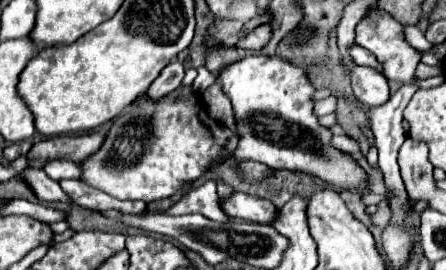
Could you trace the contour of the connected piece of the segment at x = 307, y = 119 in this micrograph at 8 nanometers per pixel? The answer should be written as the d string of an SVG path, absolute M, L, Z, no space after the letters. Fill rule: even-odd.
M278 54L246 56L222 68L220 74L216 76L216 82L222 86L222 92L232 100L232 108L234 108L236 128L240 136L238 148L233 154L236 164L242 160L258 160L278 170L312 174L332 184L334 188L356 194L360 198L370 194L368 172L350 154L334 148L330 128L318 122L318 116L314 114L316 88L300 66L292 64L286 58L280 58ZM272 116L284 120L288 126L288 134L282 134L278 140L270 140L268 136L272 132L268 128L268 134L266 134L266 128L264 128L266 126L264 120L270 120Z

